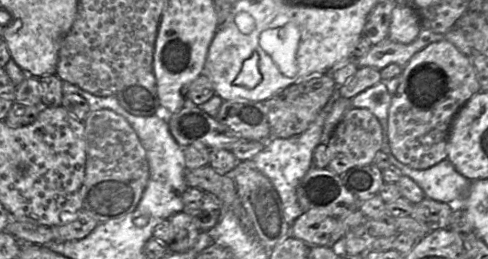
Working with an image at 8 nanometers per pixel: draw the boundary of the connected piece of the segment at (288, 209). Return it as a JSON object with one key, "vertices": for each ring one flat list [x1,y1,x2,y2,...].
{"vertices":[[337,86,325,106,305,131,289,138,272,137,265,148,251,159,277,191,283,206,284,216,290,225,304,212,298,203,296,189,300,180,312,167,313,151,321,143,325,120,339,97,340,93]]}

